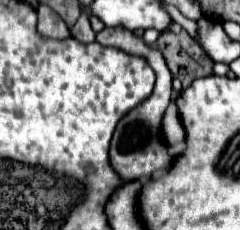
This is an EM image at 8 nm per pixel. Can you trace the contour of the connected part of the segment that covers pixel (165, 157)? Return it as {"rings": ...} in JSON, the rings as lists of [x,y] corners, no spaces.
{"rings":[[[105,28],[101,34],[97,34],[97,40],[99,40],[99,44],[121,48],[127,54],[143,56],[157,74],[157,84],[155,84],[153,94],[143,104],[139,104],[137,108],[133,108],[131,112],[127,112],[119,120],[119,124],[115,128],[115,134],[113,134],[113,140],[111,140],[111,150],[109,150],[111,166],[127,182],[139,180],[139,178],[151,178],[155,172],[163,172],[163,170],[171,168],[171,164],[175,162],[175,156],[171,156],[169,144],[165,142],[165,136],[163,136],[163,130],[161,130],[163,114],[165,114],[165,110],[171,102],[171,72],[169,72],[169,68],[167,68],[167,64],[161,56],[161,52],[149,48],[141,38],[135,38],[129,30]]]}

